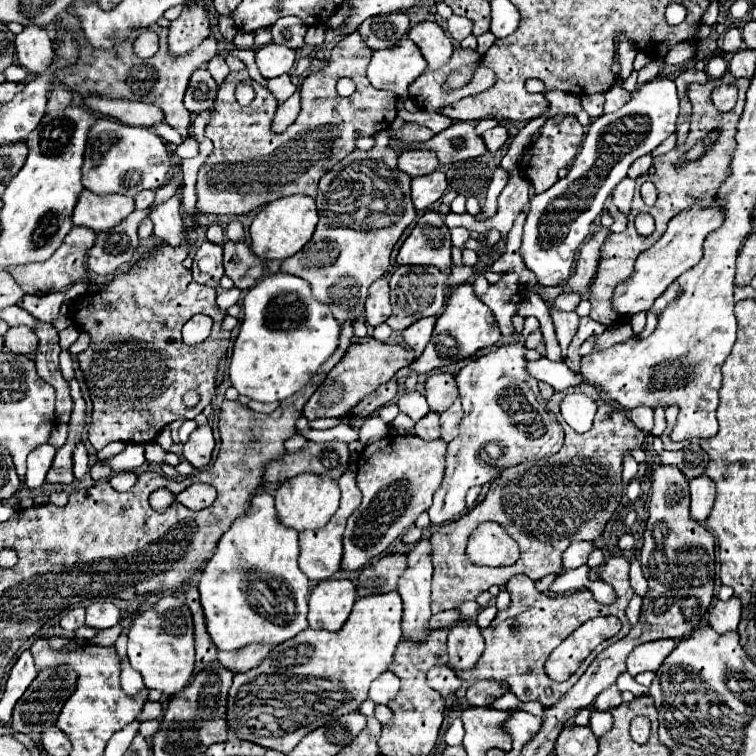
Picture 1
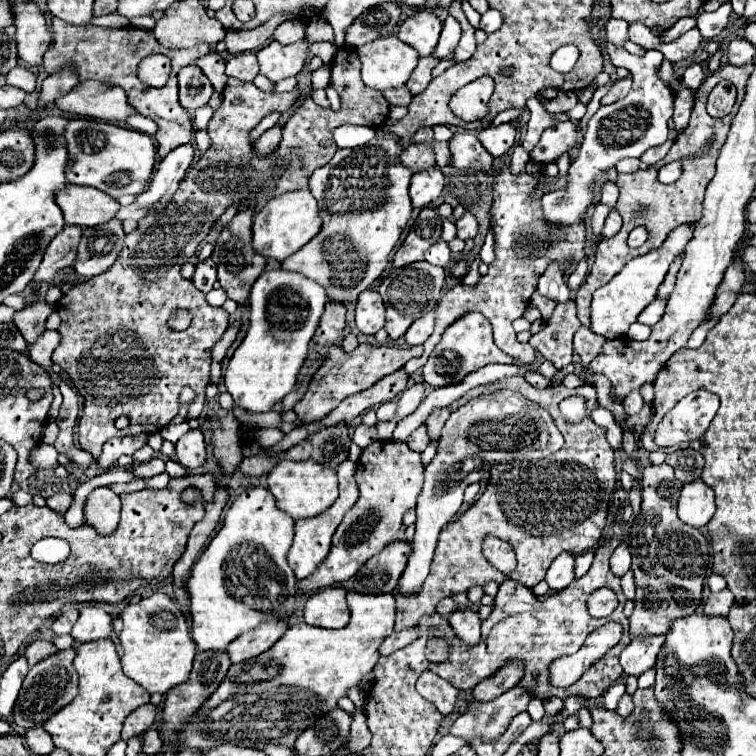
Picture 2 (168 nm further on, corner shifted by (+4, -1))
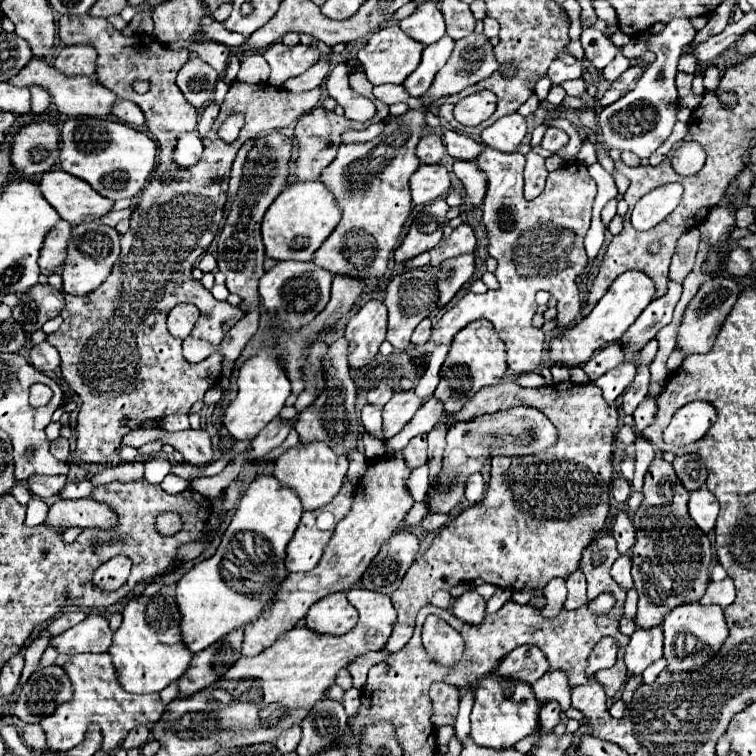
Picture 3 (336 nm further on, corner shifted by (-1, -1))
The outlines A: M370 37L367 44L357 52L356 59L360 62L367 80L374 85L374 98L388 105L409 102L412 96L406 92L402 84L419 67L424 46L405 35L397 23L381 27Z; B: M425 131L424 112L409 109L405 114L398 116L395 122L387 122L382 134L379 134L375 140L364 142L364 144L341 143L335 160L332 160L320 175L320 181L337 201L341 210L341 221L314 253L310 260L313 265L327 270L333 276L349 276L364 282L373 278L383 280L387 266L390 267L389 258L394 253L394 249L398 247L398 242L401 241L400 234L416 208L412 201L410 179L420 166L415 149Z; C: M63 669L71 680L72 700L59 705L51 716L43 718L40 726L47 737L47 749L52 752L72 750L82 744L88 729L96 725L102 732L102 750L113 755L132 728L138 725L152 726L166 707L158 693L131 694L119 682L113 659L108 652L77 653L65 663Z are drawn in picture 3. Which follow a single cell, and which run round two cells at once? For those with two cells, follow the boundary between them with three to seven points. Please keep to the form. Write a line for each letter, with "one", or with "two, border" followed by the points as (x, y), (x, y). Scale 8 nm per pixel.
A: two, border (401, 85), (399, 83), (386, 82), (374, 86)
B: one
C: one

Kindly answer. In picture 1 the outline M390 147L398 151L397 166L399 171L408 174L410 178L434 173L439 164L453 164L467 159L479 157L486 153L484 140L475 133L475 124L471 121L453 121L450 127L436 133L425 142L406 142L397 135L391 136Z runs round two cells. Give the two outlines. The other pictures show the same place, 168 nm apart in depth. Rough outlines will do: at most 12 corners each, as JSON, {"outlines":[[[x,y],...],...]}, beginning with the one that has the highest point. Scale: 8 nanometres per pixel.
{"outlines":[[[453,121],[425,142],[391,136],[397,151],[434,151],[445,165],[487,152],[471,121]],[[398,151],[399,171],[410,178],[434,173],[434,151]]]}

